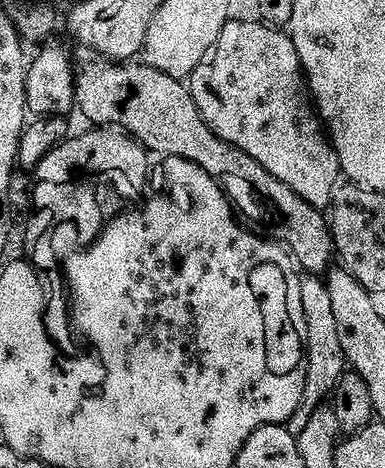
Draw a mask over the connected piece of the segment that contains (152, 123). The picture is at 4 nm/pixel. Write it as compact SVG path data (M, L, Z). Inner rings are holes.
M102 57L90 58L80 67L78 64L75 71L75 107L91 122L88 124L106 125L108 128L118 129L137 140L152 156L193 161L193 165L205 169L205 173L209 173L209 177L213 177L219 183L234 210L240 216L243 214L252 223L250 226L256 232L286 248L292 260L296 264L300 263L312 276L322 276L328 270L327 262L333 259L333 244L331 228L324 212L309 205L297 193L293 193L293 189L285 185L285 181L277 181L277 177L273 177L269 169L257 165L253 157L218 139L201 117L191 96L190 86L186 82L148 67L143 61L111 62Z

